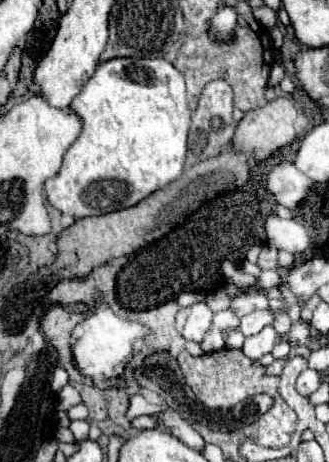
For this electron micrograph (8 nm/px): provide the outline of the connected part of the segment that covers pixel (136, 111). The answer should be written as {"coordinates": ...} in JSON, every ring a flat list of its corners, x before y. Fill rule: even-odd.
{"coordinates":[[112,59,100,63,96,73,72,99,70,111,82,119,82,133,66,151,58,175,46,181,48,203,58,211,80,219,128,209,182,175,190,107,182,73,166,59]]}

